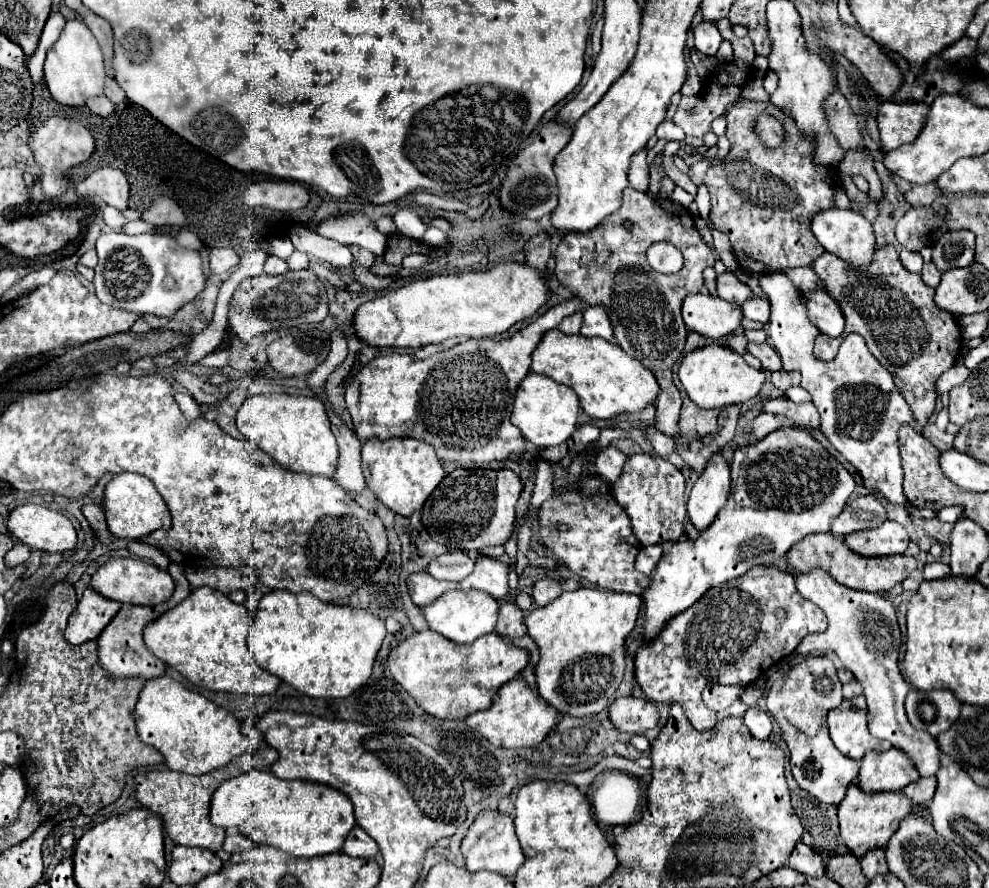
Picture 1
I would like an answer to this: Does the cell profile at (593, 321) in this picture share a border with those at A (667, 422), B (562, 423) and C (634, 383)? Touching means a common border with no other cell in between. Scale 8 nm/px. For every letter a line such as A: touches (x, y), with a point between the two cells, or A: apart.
A: touches (606, 315)
B: apart
C: touches (595, 336)

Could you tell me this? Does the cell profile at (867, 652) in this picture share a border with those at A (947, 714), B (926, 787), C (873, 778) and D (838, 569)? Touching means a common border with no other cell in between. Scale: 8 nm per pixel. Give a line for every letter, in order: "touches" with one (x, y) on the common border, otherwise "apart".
A: touches (910, 722)
B: touches (927, 776)
C: touches (910, 758)
D: touches (838, 582)

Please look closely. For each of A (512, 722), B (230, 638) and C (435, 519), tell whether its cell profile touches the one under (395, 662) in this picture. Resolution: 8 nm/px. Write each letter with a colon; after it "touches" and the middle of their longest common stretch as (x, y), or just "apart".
A: touches (492, 698)
B: apart
C: apart

